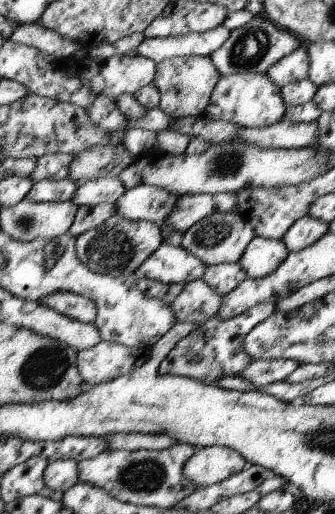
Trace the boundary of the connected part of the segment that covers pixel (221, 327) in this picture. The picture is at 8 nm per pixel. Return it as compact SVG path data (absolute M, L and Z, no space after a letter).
M269 300L247 308L231 320L219 320L215 315L202 325L196 325L185 338L175 343L157 368L157 374L187 377L203 384L216 385L221 376L235 376L251 364L251 356L243 352L243 337L259 322L264 321L274 311L274 301Z

